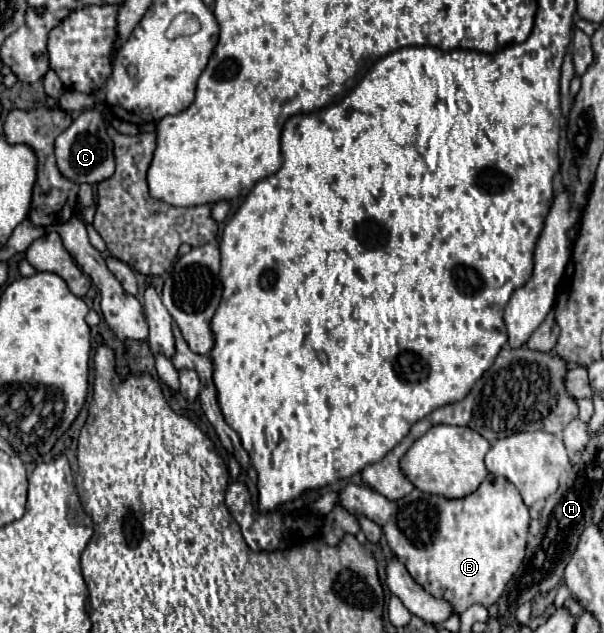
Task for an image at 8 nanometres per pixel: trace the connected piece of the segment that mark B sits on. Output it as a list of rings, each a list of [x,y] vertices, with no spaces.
[[[487,475],[487,479],[479,485],[477,491],[473,491],[473,493],[469,493],[469,495],[465,495],[465,497],[461,497],[461,499],[445,499],[445,497],[441,497],[441,495],[423,493],[423,491],[419,491],[419,489],[413,489],[409,495],[405,495],[405,497],[397,499],[397,501],[389,501],[389,499],[385,499],[381,493],[377,493],[377,491],[371,489],[371,487],[365,487],[365,485],[347,485],[347,487],[339,493],[339,505],[343,505],[343,507],[345,507],[349,513],[353,513],[355,517],[363,515],[363,517],[375,521],[375,523],[383,529],[383,533],[385,533],[385,537],[387,537],[387,543],[389,543],[391,551],[395,553],[395,557],[407,567],[409,575],[411,575],[419,585],[423,585],[423,589],[425,589],[427,593],[431,593],[431,595],[435,595],[435,597],[447,599],[447,601],[455,607],[455,613],[457,613],[457,615],[461,615],[467,607],[471,607],[471,605],[475,605],[475,603],[481,603],[481,605],[485,605],[485,607],[491,607],[491,605],[501,597],[505,585],[511,581],[513,573],[517,571],[517,567],[521,565],[521,561],[523,561],[523,557],[525,557],[525,543],[527,543],[527,531],[529,531],[529,509],[527,509],[527,505],[523,503],[523,499],[521,499],[517,487],[515,487],[511,481],[507,481],[505,477]]]

